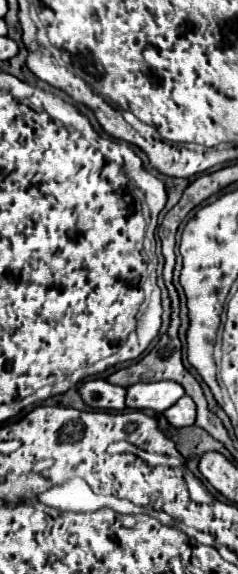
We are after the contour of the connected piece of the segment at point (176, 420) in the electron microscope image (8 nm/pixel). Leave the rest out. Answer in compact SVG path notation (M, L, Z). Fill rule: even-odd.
M184 395L178 403L174 403L170 409L164 411L166 419L170 425L174 427L188 427L188 425L194 425L196 421L196 403Z

